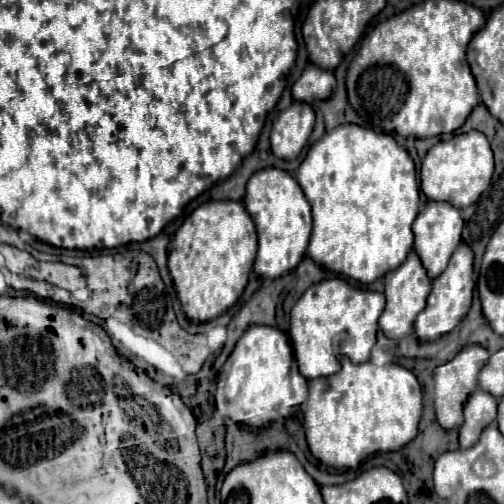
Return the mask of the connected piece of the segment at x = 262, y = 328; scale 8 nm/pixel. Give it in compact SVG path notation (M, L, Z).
M251 325L251 329L247 329L247 333L243 333L243 337L237 341L235 349L219 371L215 393L217 411L238 424L261 429L279 418L292 417L300 407L297 405L301 405L305 399L307 379L295 365L289 337L269 325Z

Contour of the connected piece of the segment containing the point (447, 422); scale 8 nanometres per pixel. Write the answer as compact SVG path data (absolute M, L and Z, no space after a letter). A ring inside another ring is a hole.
M471 343L471 345L465 345L451 361L439 365L433 371L433 379L435 379L433 405L435 405L437 421L443 429L453 429L453 427L459 427L463 423L463 405L467 401L467 395L477 387L479 371L487 359L489 359L489 351L477 343Z

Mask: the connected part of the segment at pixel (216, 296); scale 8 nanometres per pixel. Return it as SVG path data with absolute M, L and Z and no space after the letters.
M207 201L177 229L169 251L169 273L191 321L203 323L225 313L243 293L257 251L257 231L241 201Z

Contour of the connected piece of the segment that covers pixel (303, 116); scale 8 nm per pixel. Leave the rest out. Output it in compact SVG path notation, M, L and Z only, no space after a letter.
M293 101L273 123L271 151L281 159L295 159L305 147L315 123L315 111L303 101Z

